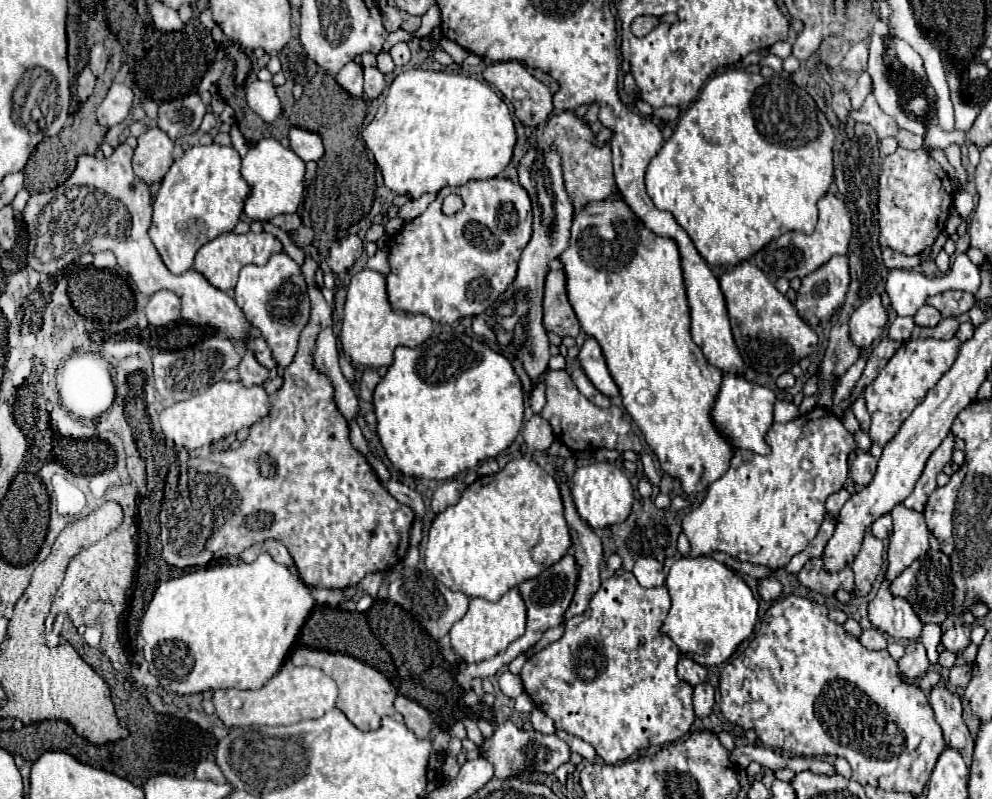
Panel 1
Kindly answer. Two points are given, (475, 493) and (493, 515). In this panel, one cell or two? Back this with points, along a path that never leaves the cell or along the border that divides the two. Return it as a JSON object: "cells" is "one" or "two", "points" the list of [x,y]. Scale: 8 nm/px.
{"cells":"one","points":[[480,505]]}

